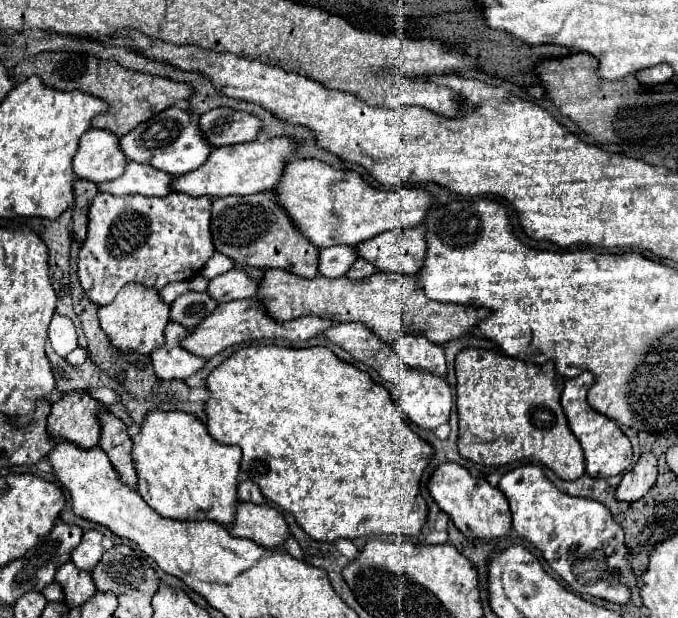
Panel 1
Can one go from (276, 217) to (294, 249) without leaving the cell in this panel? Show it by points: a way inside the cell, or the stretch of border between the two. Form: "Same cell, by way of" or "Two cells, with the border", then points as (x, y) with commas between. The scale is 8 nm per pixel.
Same cell, by way of (290, 232)

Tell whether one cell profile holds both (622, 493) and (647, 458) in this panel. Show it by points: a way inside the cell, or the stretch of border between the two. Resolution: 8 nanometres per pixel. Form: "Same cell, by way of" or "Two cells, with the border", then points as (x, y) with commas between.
Same cell, by way of (626, 494), (641, 478)

